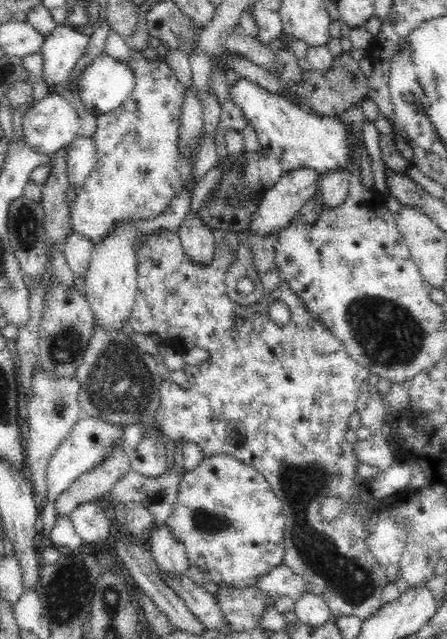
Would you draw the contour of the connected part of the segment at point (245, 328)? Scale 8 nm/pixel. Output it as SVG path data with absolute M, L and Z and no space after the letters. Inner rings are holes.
M165 229L147 235L145 246L139 249L137 295L129 316L132 330L147 335L155 332L161 342L176 350L186 352L191 348L204 348L210 354L201 364L183 368L189 383L185 390L172 382L163 382L155 421L169 439L200 446L204 458L226 454L254 466L267 479L283 505L286 521L282 564L300 574L305 579L306 592L322 598L337 618L357 616L361 620L368 619L381 608L383 589L389 579L385 567L367 547L365 522L368 518L363 514L369 499L361 499L367 495L366 486L357 473L359 459L355 457L353 443L345 439L345 430L355 415L355 402L364 391L363 382L371 374L355 362L343 343L311 315L286 282L281 282L256 304L240 306L232 302L226 290L226 275L236 259L234 249L220 241L211 262L200 266L185 253L178 232ZM281 301L291 310L291 319L286 326L275 325L266 315L273 302ZM327 496L356 501L345 507L341 518L327 522L319 513L321 502Z

